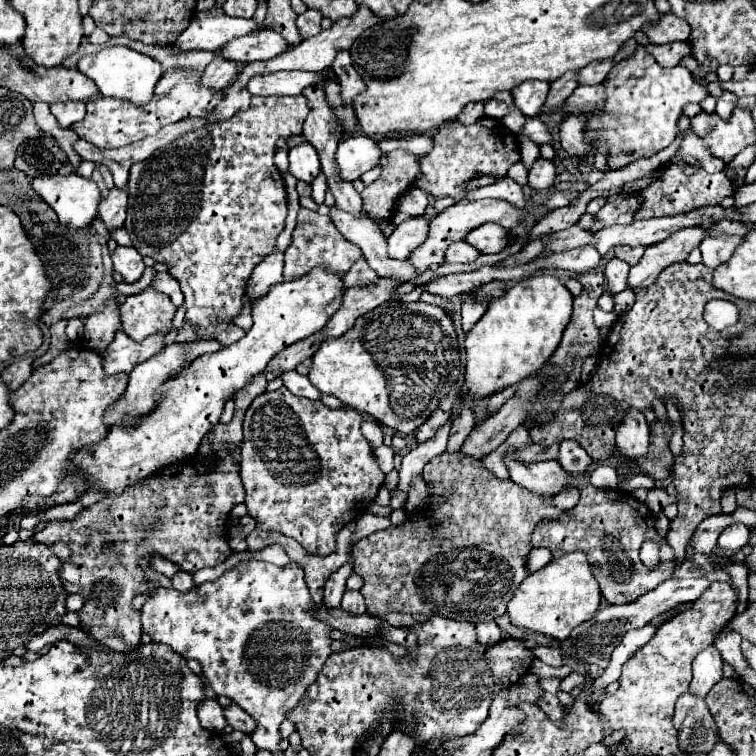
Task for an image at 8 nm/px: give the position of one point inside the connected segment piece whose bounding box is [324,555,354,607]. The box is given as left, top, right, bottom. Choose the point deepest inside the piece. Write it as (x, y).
(334, 588)

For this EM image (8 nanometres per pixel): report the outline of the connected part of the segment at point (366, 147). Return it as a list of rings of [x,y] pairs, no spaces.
[[[350,135],[346,141],[338,145],[336,151],[336,165],[338,177],[342,181],[356,181],[362,173],[376,167],[382,157],[378,141],[366,135]]]

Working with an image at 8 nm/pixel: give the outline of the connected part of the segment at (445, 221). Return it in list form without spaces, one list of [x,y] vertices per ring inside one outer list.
[[[462,199],[462,201],[454,203],[452,207],[444,209],[442,213],[438,213],[438,215],[430,221],[430,235],[428,235],[428,239],[426,239],[416,251],[410,253],[408,261],[412,263],[414,271],[416,271],[418,275],[422,275],[430,265],[442,265],[442,263],[444,263],[444,251],[446,251],[446,247],[448,247],[450,243],[460,241],[462,237],[466,237],[466,233],[468,233],[470,229],[476,229],[478,225],[484,225],[484,223],[488,223],[488,221],[498,223],[498,225],[502,225],[504,229],[512,229],[518,219],[522,219],[522,211],[512,209],[512,205],[506,203],[506,201],[500,201],[500,199],[464,201],[464,199]]]

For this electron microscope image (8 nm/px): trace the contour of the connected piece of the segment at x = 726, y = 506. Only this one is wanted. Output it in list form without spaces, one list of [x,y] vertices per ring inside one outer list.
[[[726,489],[724,495],[722,495],[722,512],[724,514],[731,514],[736,508],[736,491],[734,489]]]

